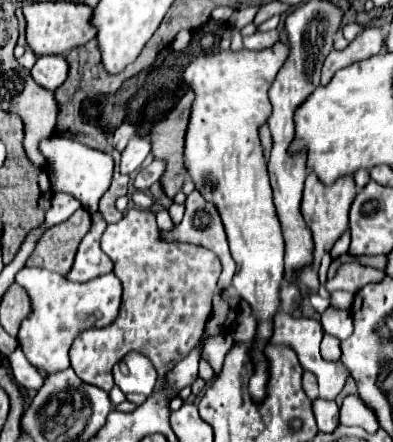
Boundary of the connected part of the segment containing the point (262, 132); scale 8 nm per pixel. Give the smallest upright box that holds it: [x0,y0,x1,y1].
[259,125,272,161]

